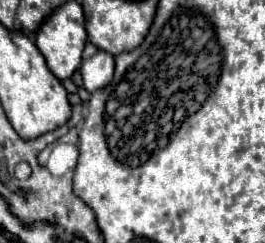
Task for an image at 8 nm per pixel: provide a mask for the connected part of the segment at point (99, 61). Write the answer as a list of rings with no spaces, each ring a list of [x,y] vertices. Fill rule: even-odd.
[[[97,51],[91,59],[83,61],[81,75],[83,75],[83,87],[93,93],[97,89],[103,89],[111,79],[115,71],[115,59],[107,51]]]

